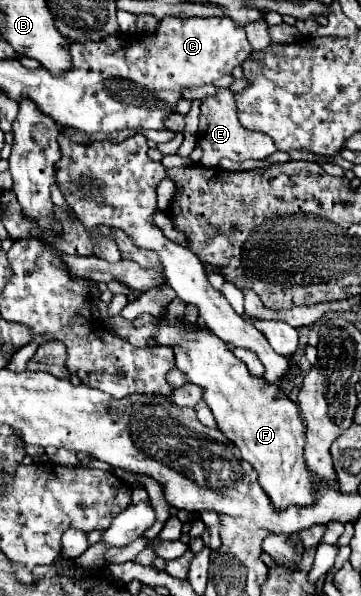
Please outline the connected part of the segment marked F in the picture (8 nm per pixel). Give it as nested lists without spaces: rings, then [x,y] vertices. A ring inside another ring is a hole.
[[[160,318],[158,340],[160,344],[170,344],[174,348],[176,368],[186,372],[192,384],[204,388],[204,400],[210,406],[218,428],[236,444],[242,458],[256,468],[260,486],[268,494],[272,508],[282,512],[288,506],[312,506],[316,502],[316,484],[304,460],[306,428],[298,414],[298,406],[264,378],[250,376],[246,364],[208,330],[186,332],[184,326],[172,330]]]

